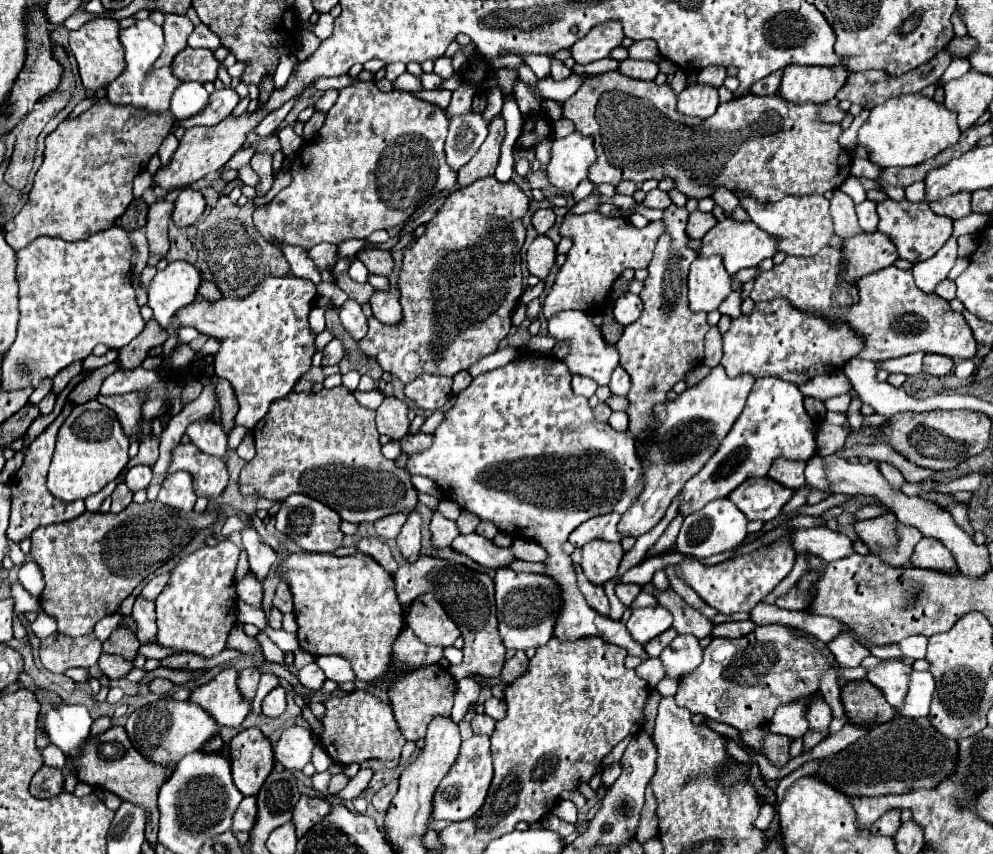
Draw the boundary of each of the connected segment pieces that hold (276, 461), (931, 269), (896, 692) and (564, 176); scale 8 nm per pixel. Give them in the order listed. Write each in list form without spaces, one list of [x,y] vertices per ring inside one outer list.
[[[337,386],[337,388],[331,388],[331,390],[323,388],[319,394],[313,394],[313,392],[291,392],[291,394],[287,394],[285,398],[273,402],[273,406],[271,406],[269,412],[265,414],[265,418],[261,418],[261,420],[257,422],[257,426],[255,426],[255,430],[253,430],[253,438],[255,438],[255,446],[257,446],[257,456],[255,456],[251,462],[247,462],[247,464],[243,466],[243,470],[241,470],[239,492],[241,492],[243,496],[255,494],[255,496],[263,496],[263,498],[267,498],[267,500],[275,500],[275,502],[277,502],[277,500],[287,498],[289,494],[299,492],[299,494],[305,494],[305,496],[309,496],[309,498],[315,498],[315,500],[327,504],[327,506],[333,508],[343,520],[355,522],[355,524],[359,524],[359,522],[377,522],[379,518],[383,518],[383,516],[387,516],[387,514],[391,514],[391,512],[411,512],[411,510],[415,510],[417,490],[413,488],[413,484],[411,484],[411,480],[409,480],[409,474],[407,474],[405,470],[399,470],[393,460],[387,460],[387,458],[383,458],[383,454],[381,454],[379,432],[377,432],[377,428],[375,428],[375,412],[363,408],[345,386]]]
[[[949,238],[933,258],[913,266],[915,284],[919,286],[919,290],[925,294],[935,294],[937,284],[947,278],[955,260],[957,260],[957,240]]]
[[[867,656],[861,666],[867,670],[865,678],[883,692],[885,700],[893,708],[901,710],[909,686],[911,666],[903,664],[901,660],[879,660],[875,656]]]
[[[573,132],[561,140],[553,140],[551,160],[547,164],[547,180],[561,192],[571,194],[581,180],[587,178],[589,166],[595,162],[593,138]]]

